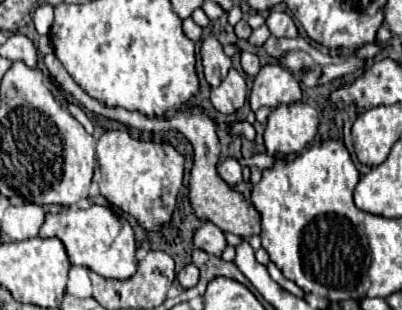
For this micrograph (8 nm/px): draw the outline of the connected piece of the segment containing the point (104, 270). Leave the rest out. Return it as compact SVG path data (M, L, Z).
M90 205L88 209L64 209L60 213L46 213L46 219L40 227L40 237L58 237L68 253L68 259L72 265L84 265L92 269L94 273L110 279L128 279L136 271L136 241L134 241L134 231L130 223L116 215L110 207L102 205Z

